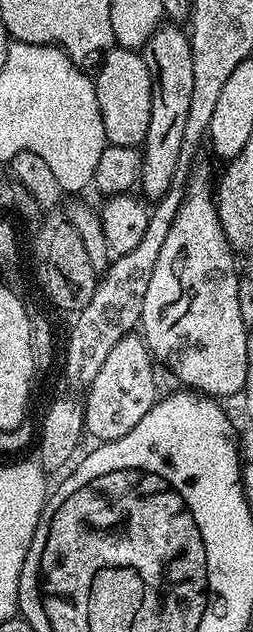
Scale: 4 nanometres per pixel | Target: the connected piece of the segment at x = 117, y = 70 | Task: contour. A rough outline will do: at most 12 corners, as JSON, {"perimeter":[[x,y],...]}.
{"perimeter":[[115,45],[93,82],[105,137],[139,147],[153,105],[138,50]]}

